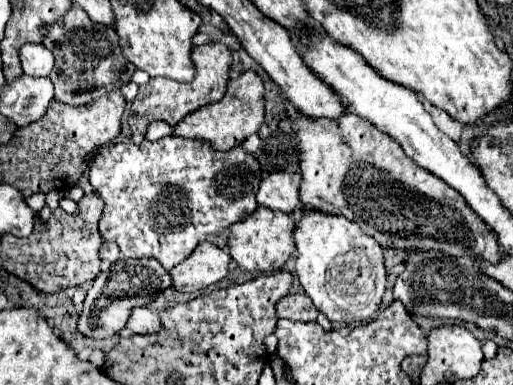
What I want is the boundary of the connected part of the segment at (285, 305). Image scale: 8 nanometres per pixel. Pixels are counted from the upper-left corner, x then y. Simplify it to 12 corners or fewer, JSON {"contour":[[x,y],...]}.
{"contour":[[287,294],[275,304],[279,318],[315,320],[307,294]]}

